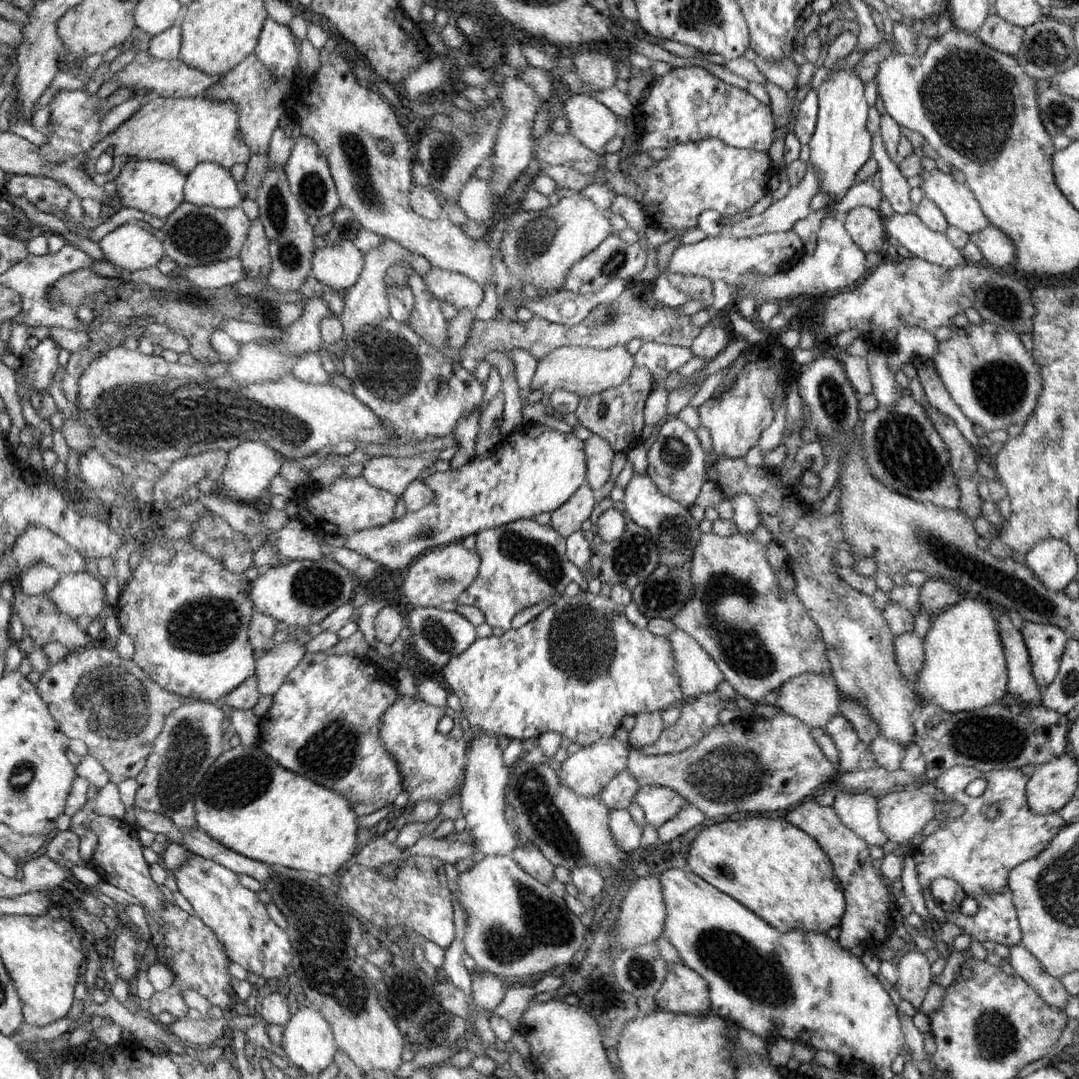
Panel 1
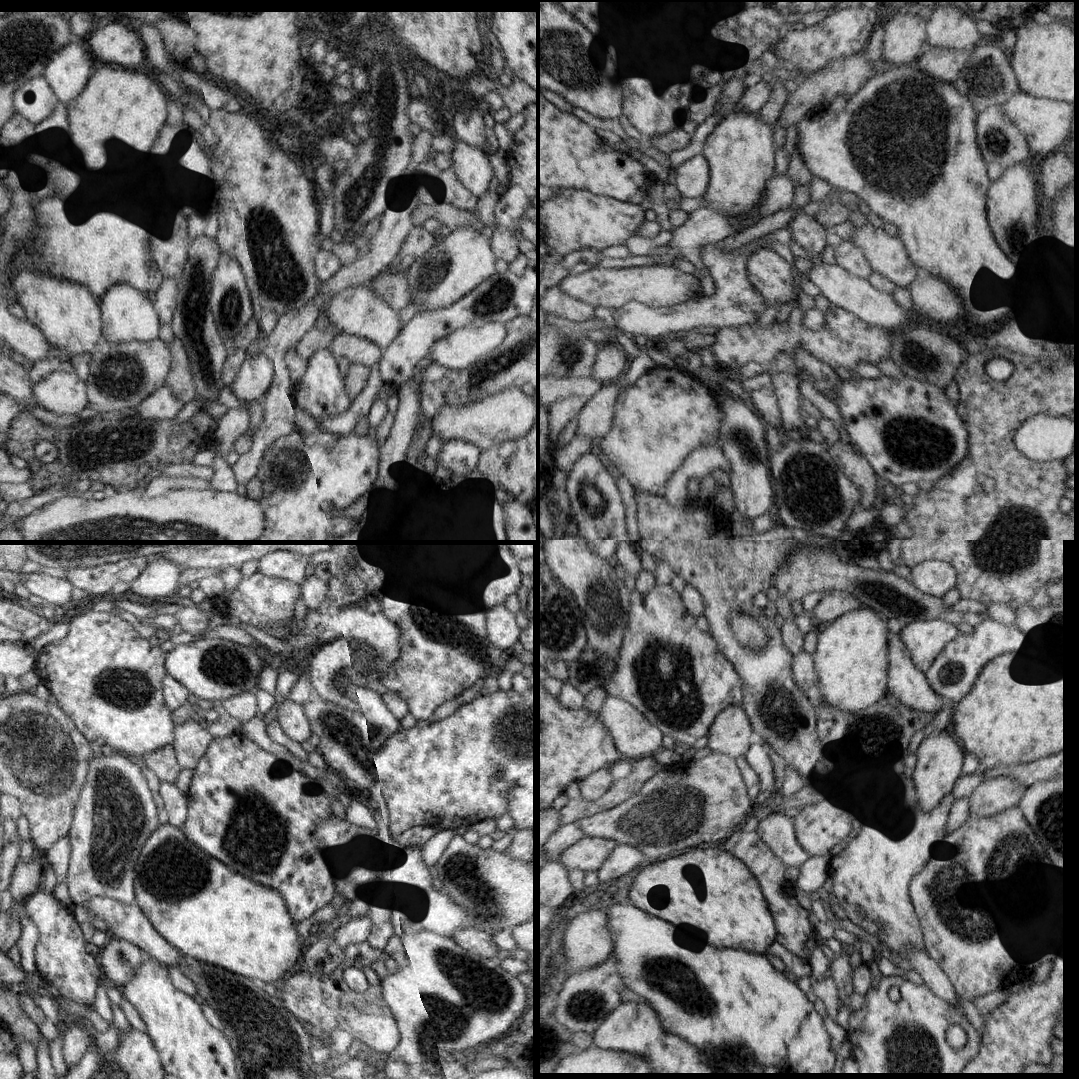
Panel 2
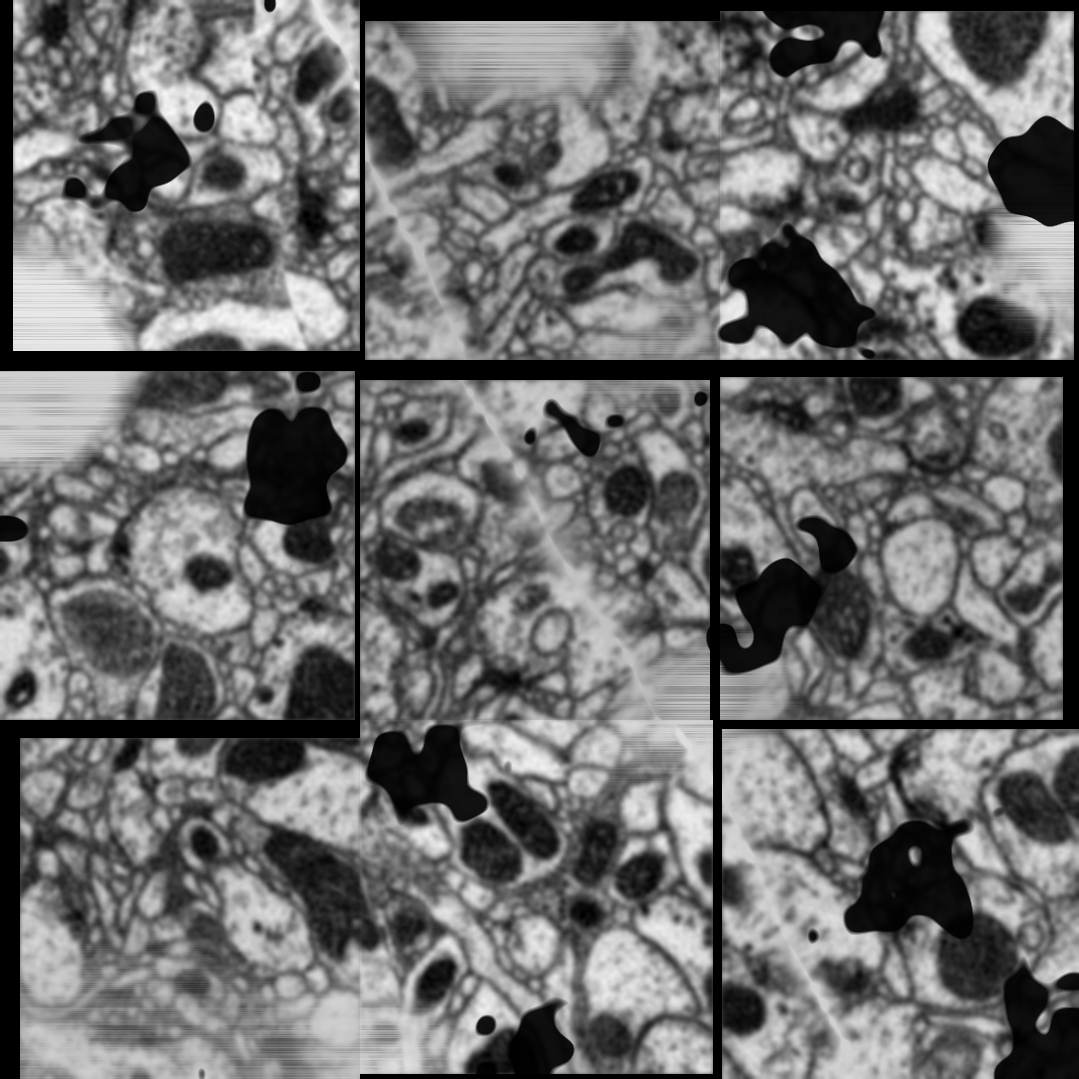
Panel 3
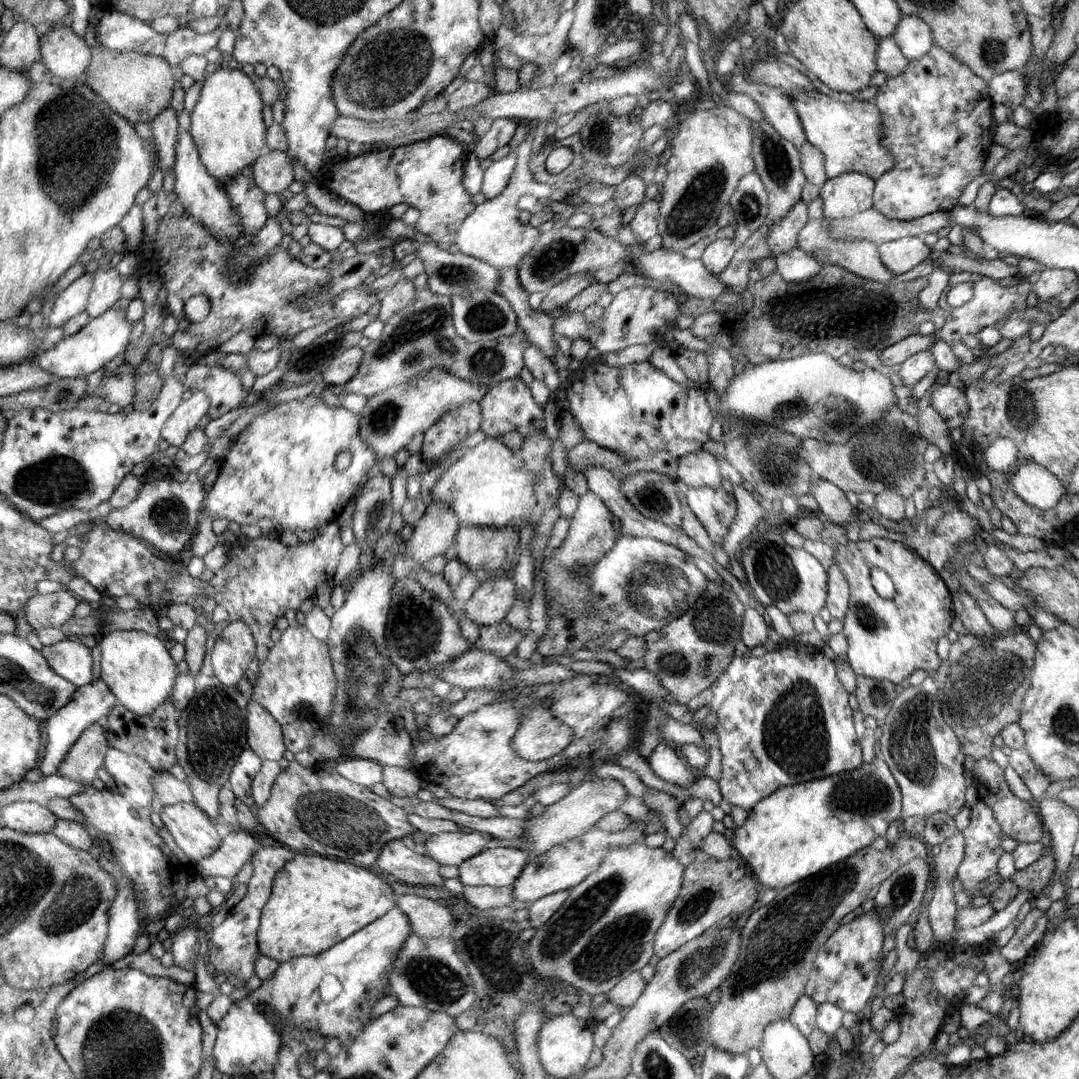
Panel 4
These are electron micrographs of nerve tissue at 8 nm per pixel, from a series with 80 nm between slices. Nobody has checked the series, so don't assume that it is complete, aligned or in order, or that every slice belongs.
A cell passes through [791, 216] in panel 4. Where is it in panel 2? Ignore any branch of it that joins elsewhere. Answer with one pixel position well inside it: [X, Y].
[181, 378]

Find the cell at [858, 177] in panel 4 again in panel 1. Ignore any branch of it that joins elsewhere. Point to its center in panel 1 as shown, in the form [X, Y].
[209, 185]

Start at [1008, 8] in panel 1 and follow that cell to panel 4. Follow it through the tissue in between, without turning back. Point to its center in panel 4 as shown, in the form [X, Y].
[19, 49]

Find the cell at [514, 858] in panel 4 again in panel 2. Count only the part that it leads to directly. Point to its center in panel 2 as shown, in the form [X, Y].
[552, 885]

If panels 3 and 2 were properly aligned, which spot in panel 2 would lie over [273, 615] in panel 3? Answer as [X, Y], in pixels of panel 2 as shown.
[198, 735]

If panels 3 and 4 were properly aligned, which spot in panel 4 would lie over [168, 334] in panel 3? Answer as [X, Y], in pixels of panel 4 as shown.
[876, 393]

